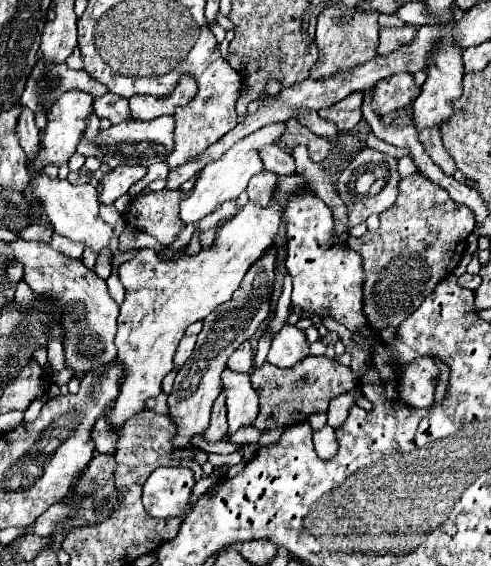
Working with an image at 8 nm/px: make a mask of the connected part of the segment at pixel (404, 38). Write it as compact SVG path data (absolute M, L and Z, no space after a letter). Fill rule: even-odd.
M405 23L403 27L387 27L379 33L379 49L377 53L381 57L391 55L393 51L397 51L403 45L409 45L417 35L417 27L411 23Z

